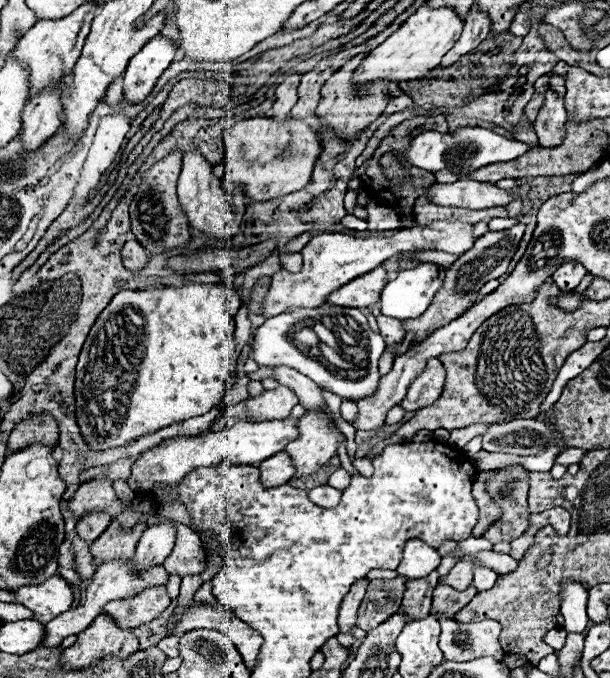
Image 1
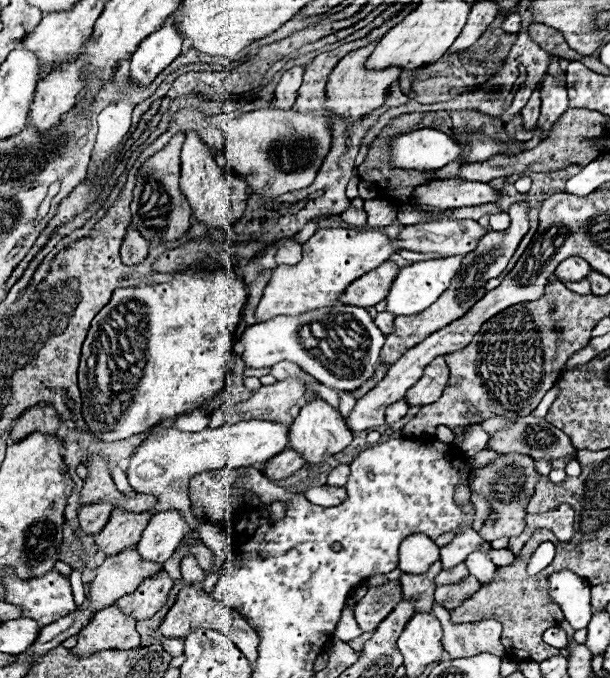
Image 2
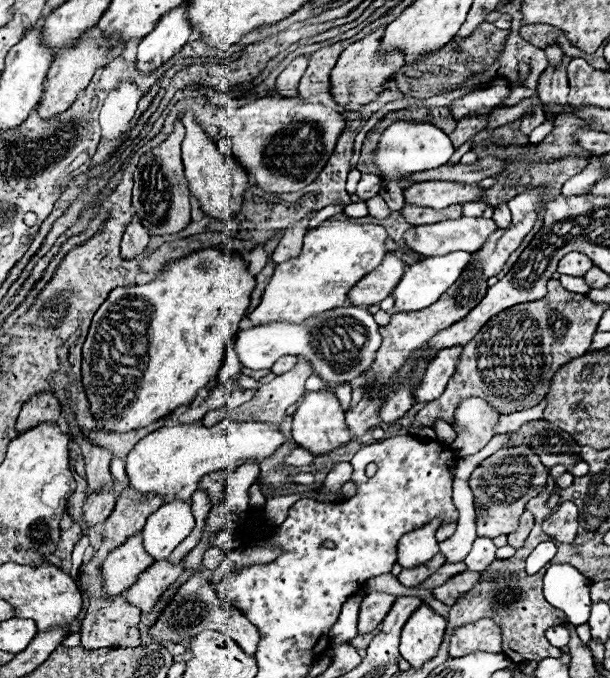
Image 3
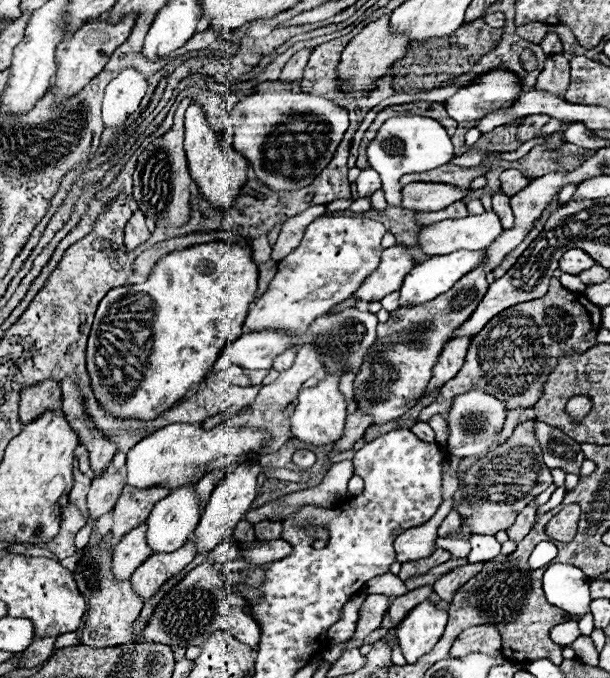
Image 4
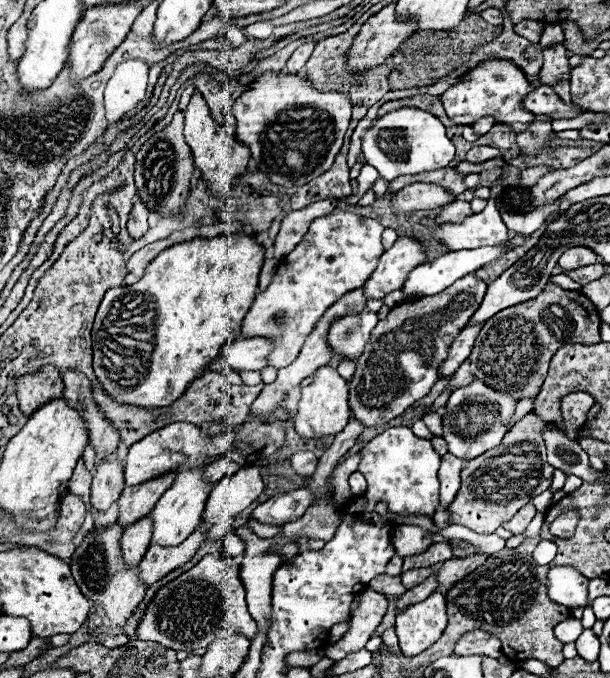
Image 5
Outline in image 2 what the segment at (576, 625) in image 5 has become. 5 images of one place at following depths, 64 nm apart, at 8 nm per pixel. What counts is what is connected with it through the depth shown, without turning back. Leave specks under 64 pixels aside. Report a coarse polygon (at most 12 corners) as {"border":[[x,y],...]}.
{"border":[[560,626],[544,632],[544,642],[562,650],[568,646]]}

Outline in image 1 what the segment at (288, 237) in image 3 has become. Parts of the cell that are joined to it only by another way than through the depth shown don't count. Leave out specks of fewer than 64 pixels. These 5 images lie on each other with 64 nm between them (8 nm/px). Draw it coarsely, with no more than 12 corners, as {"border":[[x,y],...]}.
{"border":[[300,254],[280,256],[280,262],[290,272],[300,272]]}

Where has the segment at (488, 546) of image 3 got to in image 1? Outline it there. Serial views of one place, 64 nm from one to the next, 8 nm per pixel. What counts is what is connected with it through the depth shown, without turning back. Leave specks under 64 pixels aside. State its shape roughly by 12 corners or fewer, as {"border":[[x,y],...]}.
{"border":[[474,564],[474,586],[492,588],[496,576],[492,570]]}

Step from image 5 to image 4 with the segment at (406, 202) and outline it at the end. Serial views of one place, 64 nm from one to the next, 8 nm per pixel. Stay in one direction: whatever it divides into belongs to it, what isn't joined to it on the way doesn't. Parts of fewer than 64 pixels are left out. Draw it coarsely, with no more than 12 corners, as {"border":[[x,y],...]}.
{"border":[[408,184],[402,208],[438,212],[472,190]]}

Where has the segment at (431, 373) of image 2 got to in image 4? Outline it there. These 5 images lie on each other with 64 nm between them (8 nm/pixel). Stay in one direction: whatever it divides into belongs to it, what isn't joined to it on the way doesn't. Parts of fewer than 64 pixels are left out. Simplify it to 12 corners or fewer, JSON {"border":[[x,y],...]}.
{"border":[[456,338],[442,348],[424,396],[456,376],[472,338]]}

